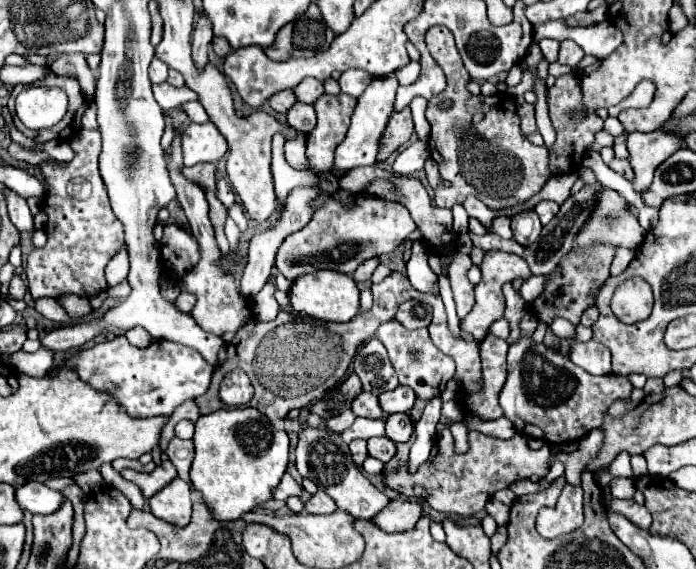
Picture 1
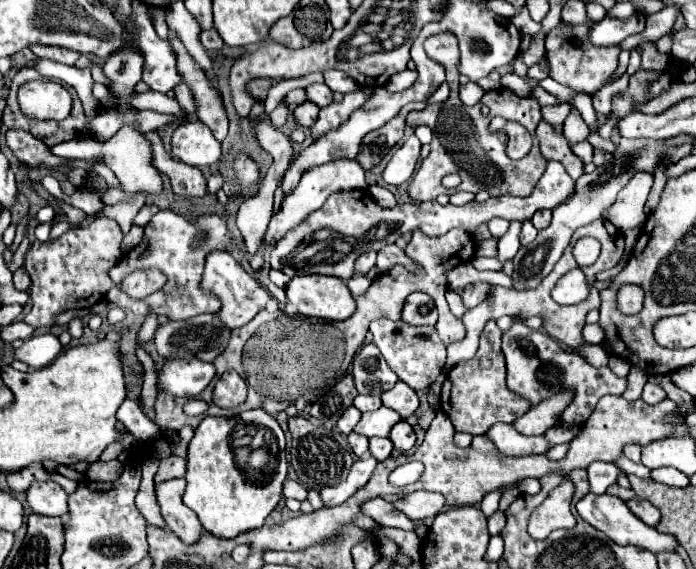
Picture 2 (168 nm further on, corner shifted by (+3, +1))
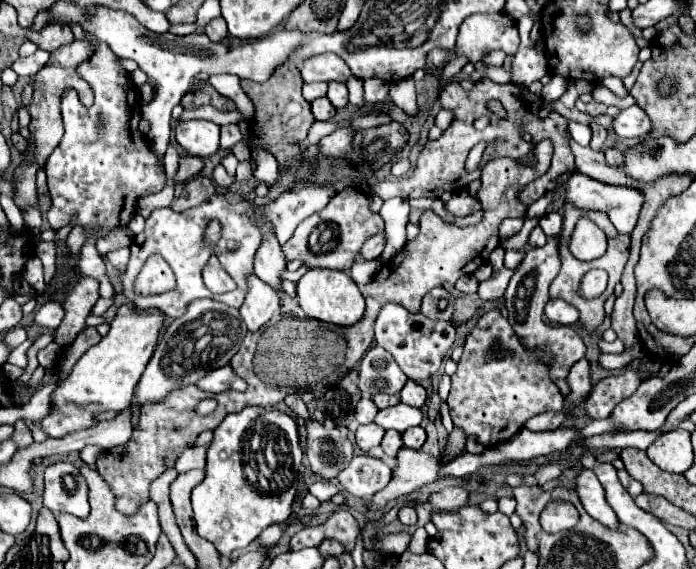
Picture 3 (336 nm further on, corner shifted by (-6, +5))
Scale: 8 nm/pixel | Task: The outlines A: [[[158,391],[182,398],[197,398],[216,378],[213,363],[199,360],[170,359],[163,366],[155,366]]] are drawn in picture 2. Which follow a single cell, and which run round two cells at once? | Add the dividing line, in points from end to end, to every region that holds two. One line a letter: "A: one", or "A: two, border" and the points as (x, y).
A: one

